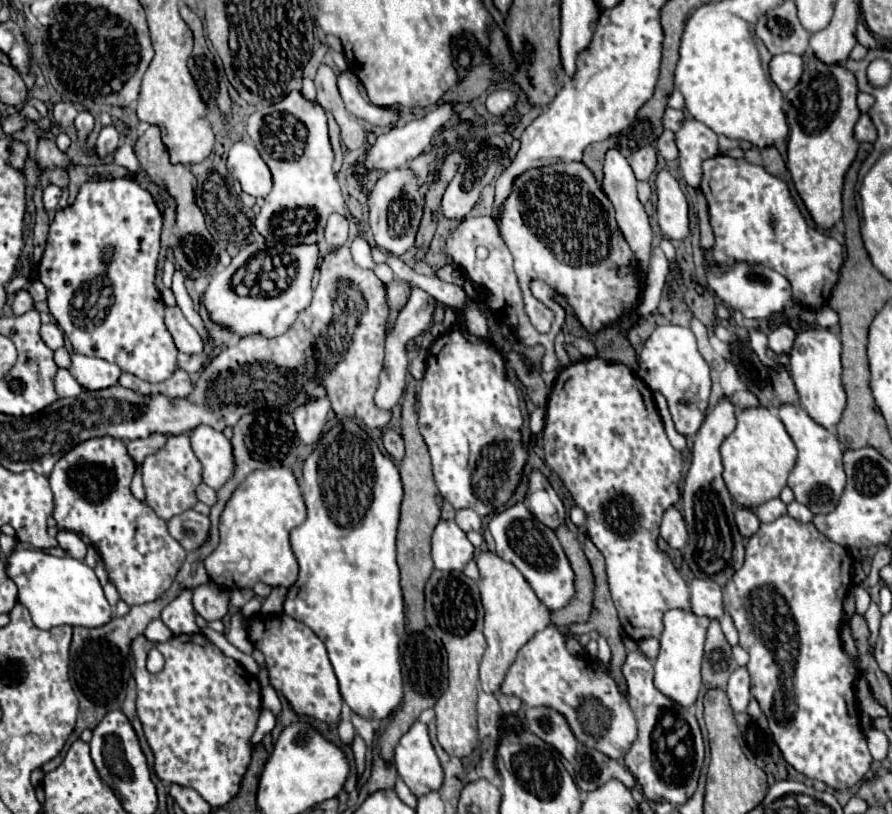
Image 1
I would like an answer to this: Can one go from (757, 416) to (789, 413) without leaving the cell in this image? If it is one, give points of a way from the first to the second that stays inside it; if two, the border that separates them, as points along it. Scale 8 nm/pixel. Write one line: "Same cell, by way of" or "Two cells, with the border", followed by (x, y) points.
Two cells, with the border (774, 410), (785, 425), (785, 430), (787, 430), (787, 434), (795, 443), (795, 448), (797, 449), (797, 459), (793, 469), (789, 472), (787, 485)

